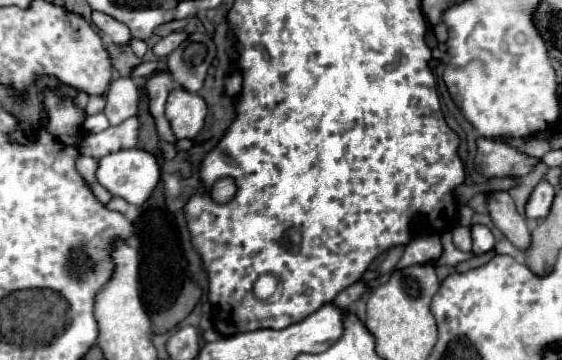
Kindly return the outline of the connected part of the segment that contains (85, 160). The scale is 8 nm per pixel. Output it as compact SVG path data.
M82 155L82 157L78 159L76 167L78 167L80 175L82 175L88 183L96 183L96 179L94 179L94 171L98 169L98 159L94 159L94 157L84 157L84 155Z

